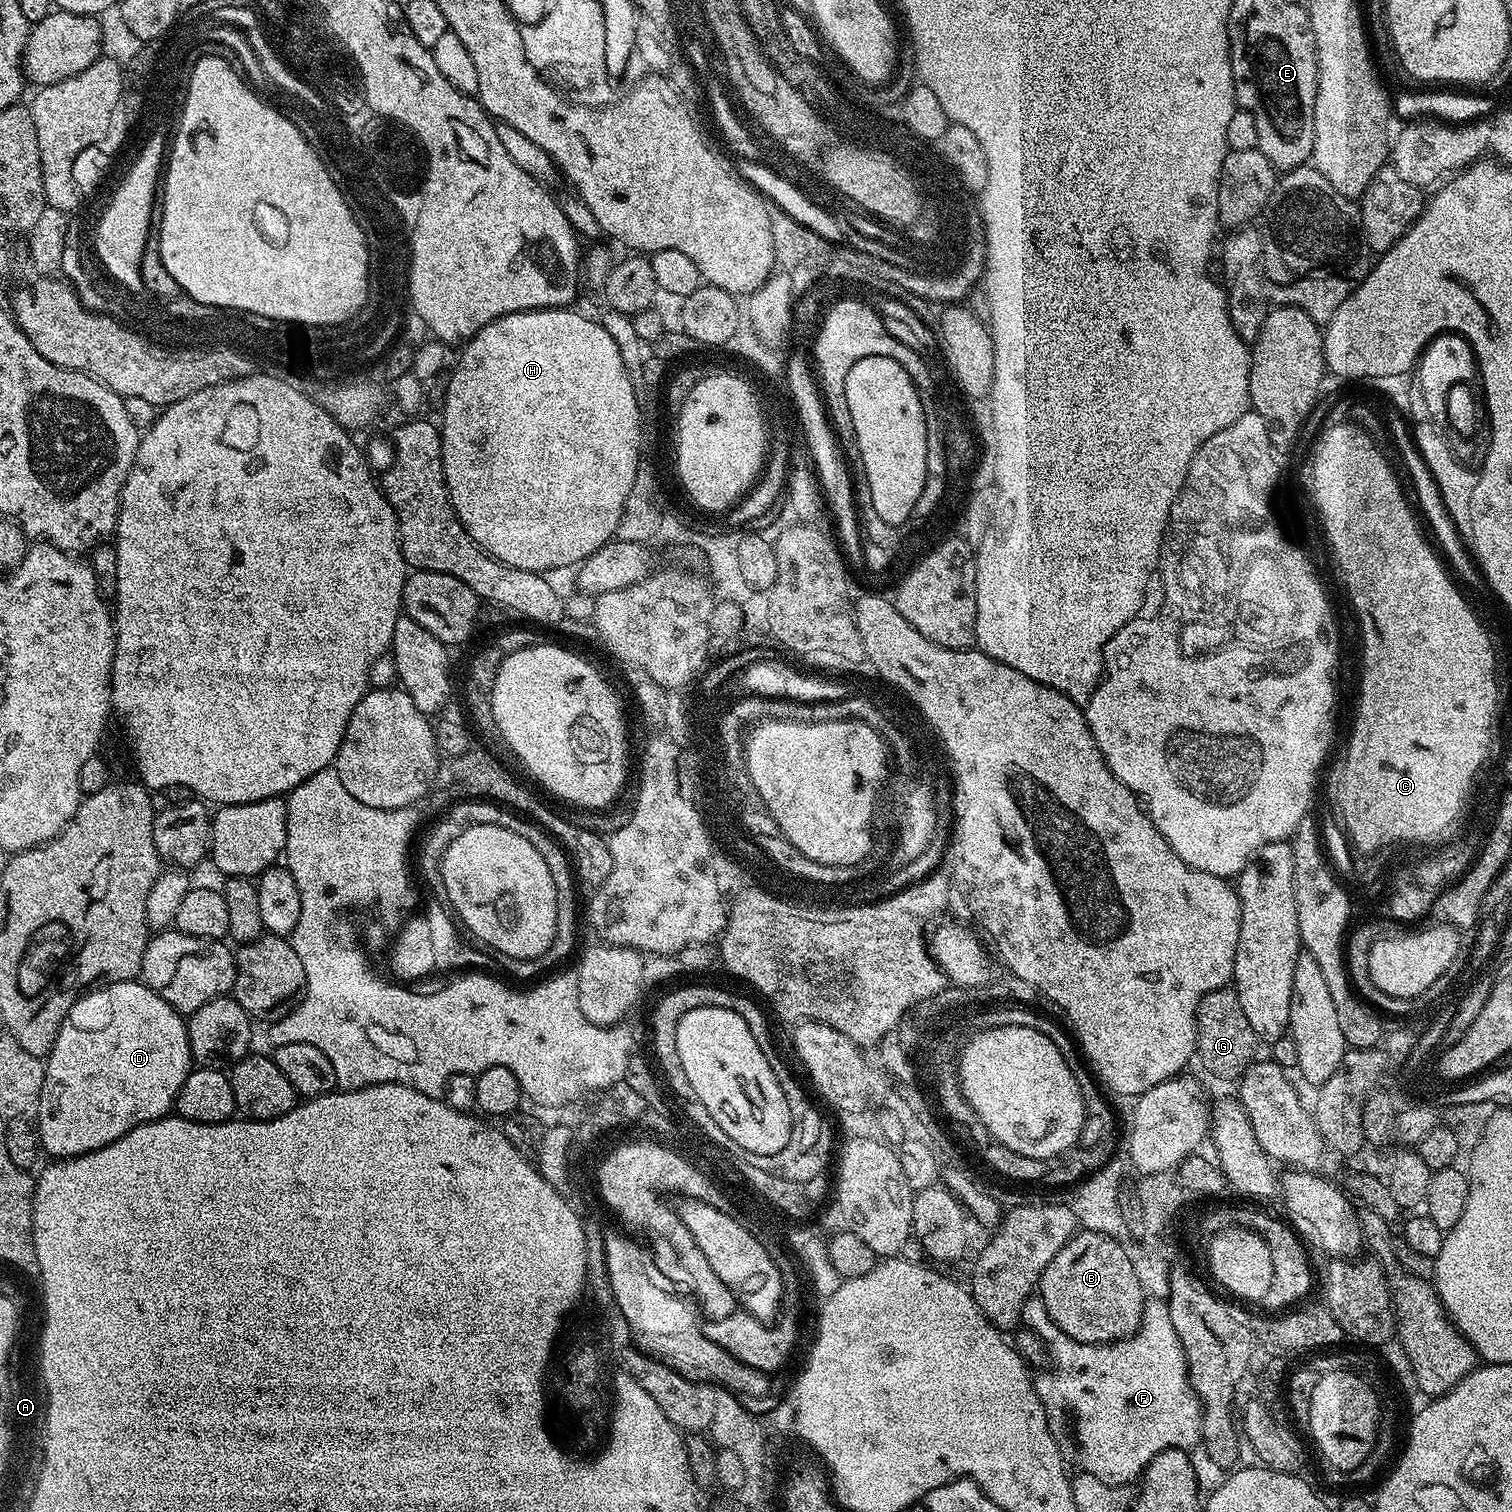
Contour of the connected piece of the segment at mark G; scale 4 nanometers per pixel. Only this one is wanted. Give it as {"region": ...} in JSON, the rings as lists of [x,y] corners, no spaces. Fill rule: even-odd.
{"region":[[[1225,986],[1204,995],[1196,1011],[1196,1058],[1201,1066],[1220,1080],[1239,1081],[1253,1064],[1258,1038],[1243,1013],[1235,987]]]}

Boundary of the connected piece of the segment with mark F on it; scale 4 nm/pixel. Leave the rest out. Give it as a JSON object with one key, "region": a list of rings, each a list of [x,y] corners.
{"region":[[[1038,1294],[1029,1296],[1022,1306],[1020,1319],[1027,1331],[1038,1334],[1044,1340],[1050,1357],[1052,1372],[1035,1377],[1036,1393],[1044,1404],[1051,1427],[1059,1430],[1064,1415],[1069,1412],[1076,1423],[1076,1448],[1080,1451],[1080,1468],[1098,1478],[1104,1484],[1131,1485],[1131,1480],[1141,1475],[1148,1463],[1160,1452],[1171,1448],[1192,1450],[1200,1444],[1203,1408],[1197,1389],[1188,1381],[1188,1363],[1178,1334],[1174,1334],[1174,1322],[1170,1322],[1170,1310],[1163,1299],[1149,1299],[1144,1306],[1144,1318],[1139,1328],[1123,1340],[1110,1344],[1083,1344],[1070,1338],[1046,1314],[1046,1306]]]}

